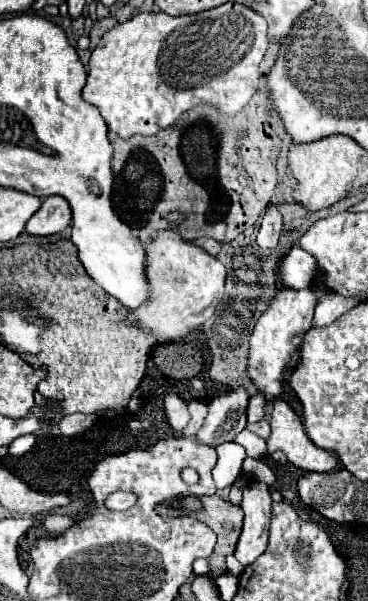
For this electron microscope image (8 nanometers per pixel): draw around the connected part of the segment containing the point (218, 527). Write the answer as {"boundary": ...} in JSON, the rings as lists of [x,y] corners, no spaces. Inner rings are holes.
{"boundary":[[[208,495],[208,497],[200,497],[200,499],[204,503],[204,511],[196,513],[196,519],[206,523],[218,535],[216,549],[208,557],[208,563],[210,563],[214,575],[222,575],[222,573],[226,573],[224,557],[232,555],[236,549],[244,513],[238,505],[232,505],[230,501],[220,499],[218,495]]]}

